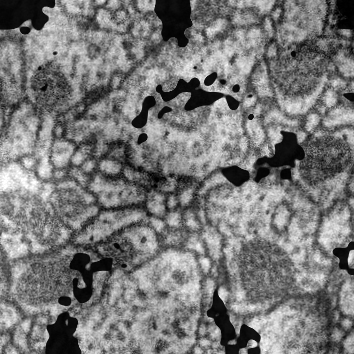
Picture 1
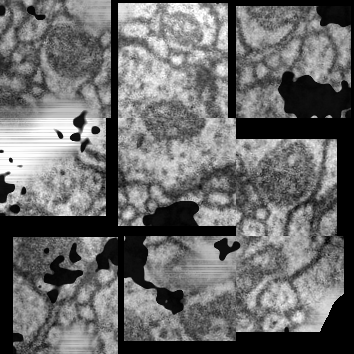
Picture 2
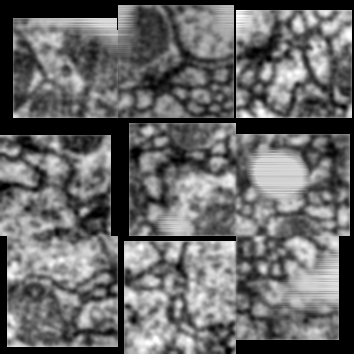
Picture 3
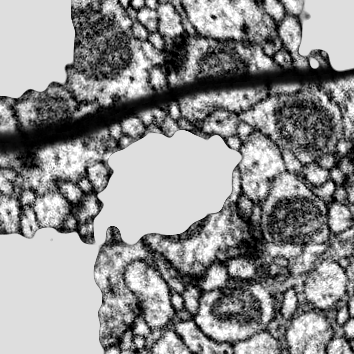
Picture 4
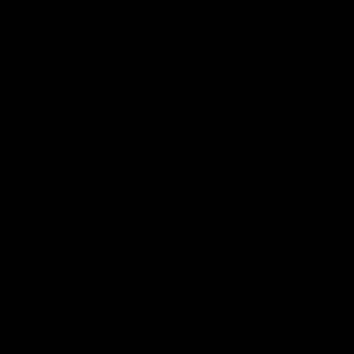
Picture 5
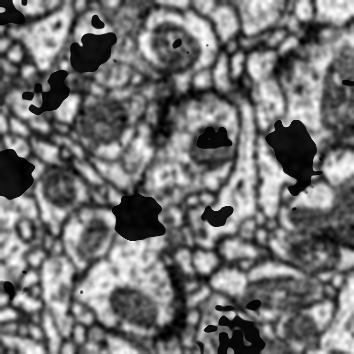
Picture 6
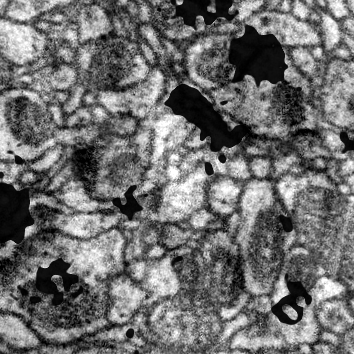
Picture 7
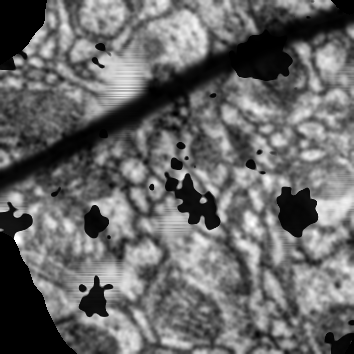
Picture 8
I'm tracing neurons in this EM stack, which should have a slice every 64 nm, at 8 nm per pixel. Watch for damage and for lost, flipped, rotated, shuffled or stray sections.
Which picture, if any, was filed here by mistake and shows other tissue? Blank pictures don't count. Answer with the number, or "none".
none

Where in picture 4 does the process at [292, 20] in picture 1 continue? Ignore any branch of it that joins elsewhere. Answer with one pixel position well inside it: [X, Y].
[324, 285]

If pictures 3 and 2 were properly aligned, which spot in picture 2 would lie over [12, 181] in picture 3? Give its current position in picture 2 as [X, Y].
[250, 85]

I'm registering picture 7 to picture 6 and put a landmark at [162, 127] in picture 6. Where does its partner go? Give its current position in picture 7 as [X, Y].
[110, 123]

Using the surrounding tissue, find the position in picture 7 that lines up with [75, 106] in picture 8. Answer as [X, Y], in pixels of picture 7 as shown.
[308, 192]

